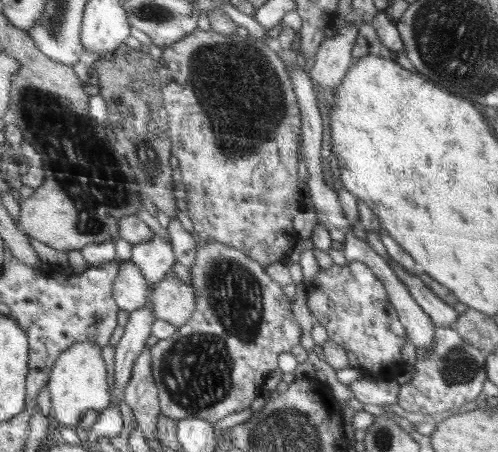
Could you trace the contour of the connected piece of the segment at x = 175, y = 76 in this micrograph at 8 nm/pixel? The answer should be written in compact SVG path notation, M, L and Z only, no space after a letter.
M211 28L209 31L198 29L189 34L175 45L163 51L160 58L159 74L163 86L163 96L166 109L170 114L171 140L173 141L173 153L181 160L183 181L187 186L187 203L191 220L194 222L195 230L205 242L224 242L228 246L244 251L256 262L264 266L278 262L284 258L286 250L294 247L298 242L298 234L292 226L292 218L300 213L302 208L302 192L298 184L298 140L300 140L300 114L298 98L294 92L291 82L288 82L287 70L284 70L284 62L280 60L270 46L266 46L262 40L256 40L247 35L242 39L240 34L220 34Z

